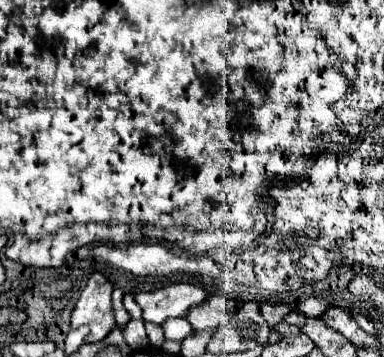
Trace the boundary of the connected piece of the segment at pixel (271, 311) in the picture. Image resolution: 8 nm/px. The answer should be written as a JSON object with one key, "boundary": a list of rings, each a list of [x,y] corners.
{"boundary":[[[263,304],[261,306],[261,314],[267,320],[269,328],[275,328],[277,324],[281,324],[289,312],[291,312],[291,308],[285,304]]]}

